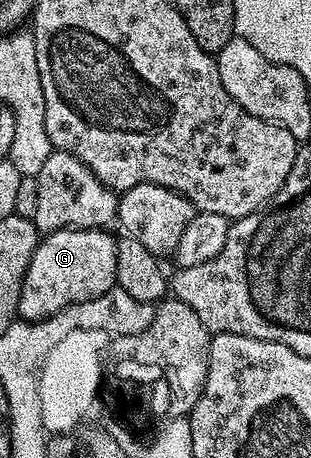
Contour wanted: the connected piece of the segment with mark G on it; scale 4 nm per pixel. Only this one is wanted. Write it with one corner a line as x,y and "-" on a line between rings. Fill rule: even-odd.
105,229
88,231
56,231
44,236
38,242
35,253
31,257
31,265
27,265
27,277
23,277
23,293
19,293
18,316
25,321
49,319
68,307
79,305
83,301
95,301
95,297
103,297
116,284
117,242
109,236

